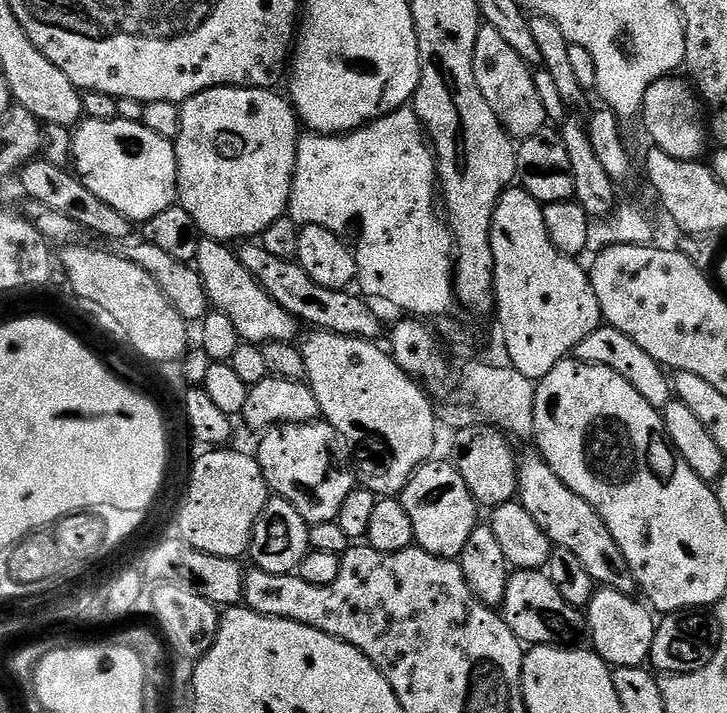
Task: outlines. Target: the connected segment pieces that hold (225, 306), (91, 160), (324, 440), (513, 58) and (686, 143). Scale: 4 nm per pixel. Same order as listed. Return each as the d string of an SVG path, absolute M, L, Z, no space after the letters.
M201 239L194 267L196 273L202 278L202 286L206 286L209 305L215 311L226 314L230 322L234 322L234 327L238 330L241 341L249 344L266 345L271 340L295 341L296 327L298 321L295 316L291 316L266 290L262 290L260 283L242 266L239 255L232 252L227 243L219 240Z
M81 120L72 132L71 167L94 198L102 198L133 222L154 218L178 200L175 143L138 121Z
M309 422L307 424L281 424L267 429L261 436L264 437L260 440L260 449L255 449L254 455L260 462L260 469L269 489L279 499L290 502L290 506L294 506L294 510L302 514L302 518L309 526L333 523L338 510L342 510L342 502L346 502L346 494L350 494L358 484L349 453L346 451L345 441L340 433L331 428L327 422Z
M484 24L478 30L478 42L474 42L474 82L478 82L478 90L482 90L482 98L490 102L490 110L494 110L498 122L507 130L508 135L517 141L538 134L546 126L548 115L542 106L542 98L538 98L533 69L520 57L518 50L512 49L502 39L502 34L498 34L498 30L494 30L494 26L489 24Z
M675 75L663 76L646 90L642 101L644 128L652 139L651 143L670 154L670 158L699 161L703 157L700 155L704 152L704 143L710 140L706 131L706 116L693 85L687 79L676 79Z

